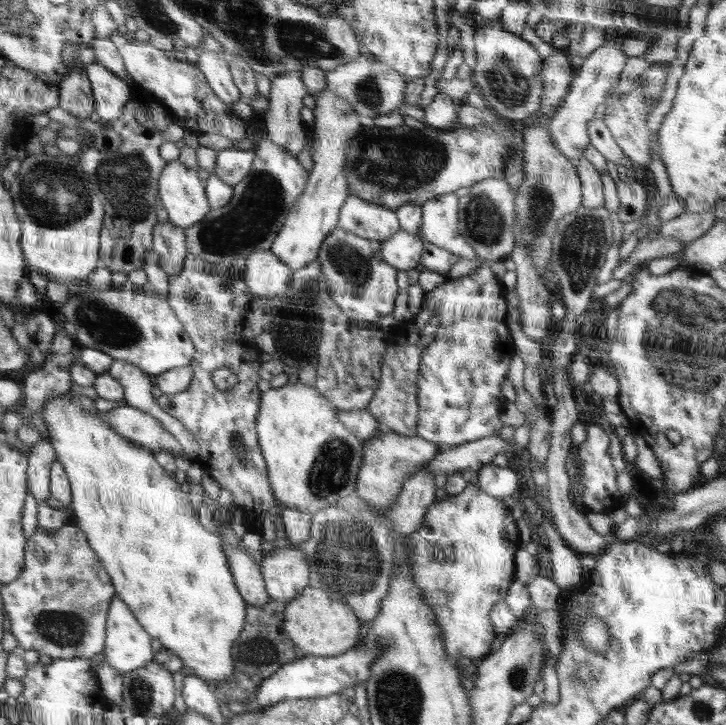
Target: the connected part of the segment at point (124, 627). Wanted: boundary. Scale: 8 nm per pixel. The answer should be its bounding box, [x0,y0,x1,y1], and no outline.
[103,595,153,676]

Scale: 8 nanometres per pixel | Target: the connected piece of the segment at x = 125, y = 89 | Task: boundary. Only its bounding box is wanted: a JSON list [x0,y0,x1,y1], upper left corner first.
[85,64,132,124]

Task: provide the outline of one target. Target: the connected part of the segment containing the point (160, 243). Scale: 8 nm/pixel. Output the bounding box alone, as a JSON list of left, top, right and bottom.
[152,221,188,276]

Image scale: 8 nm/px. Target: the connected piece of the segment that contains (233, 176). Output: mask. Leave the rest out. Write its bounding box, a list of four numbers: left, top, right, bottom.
[210,148,255,186]

